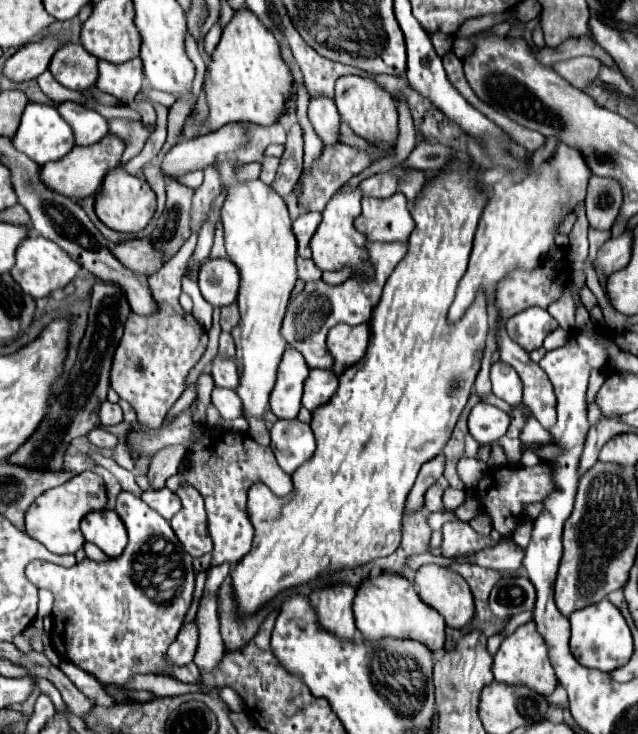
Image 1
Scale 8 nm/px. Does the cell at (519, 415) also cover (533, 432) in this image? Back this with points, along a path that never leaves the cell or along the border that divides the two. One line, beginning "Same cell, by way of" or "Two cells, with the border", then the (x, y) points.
Two cells, with the border (519, 438), (521, 436), (522, 430), (525, 428), (529, 415), (532, 414)

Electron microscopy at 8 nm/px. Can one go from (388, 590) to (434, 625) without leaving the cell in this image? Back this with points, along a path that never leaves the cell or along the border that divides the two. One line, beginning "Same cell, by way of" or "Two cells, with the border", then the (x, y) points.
Same cell, by way of (411, 609)

